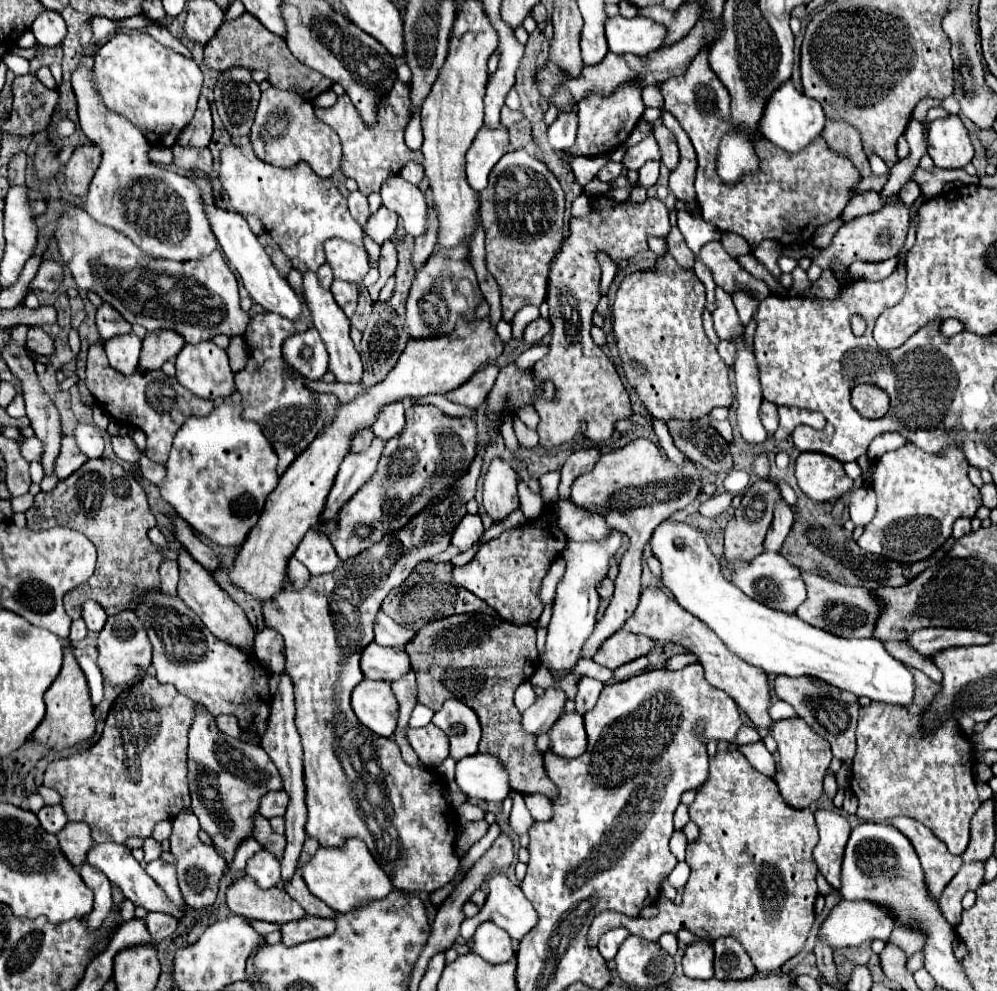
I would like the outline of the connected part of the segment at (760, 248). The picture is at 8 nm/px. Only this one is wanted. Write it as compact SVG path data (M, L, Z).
M768 239L762 241L754 250L755 258L771 272L771 274L778 282L782 274L777 265L781 253L781 244Z

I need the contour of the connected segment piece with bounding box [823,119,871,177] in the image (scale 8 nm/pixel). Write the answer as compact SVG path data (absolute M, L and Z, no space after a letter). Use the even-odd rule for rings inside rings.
M827 119L823 129L823 139L833 151L845 153L863 177L871 175L870 164L863 151L863 143L859 139L859 131L855 131L855 127L843 121Z

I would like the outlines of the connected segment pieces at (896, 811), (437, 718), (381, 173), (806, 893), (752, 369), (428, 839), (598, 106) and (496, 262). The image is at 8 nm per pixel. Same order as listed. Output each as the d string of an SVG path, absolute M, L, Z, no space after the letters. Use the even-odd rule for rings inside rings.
M905 665L915 673L915 703L911 707L899 707L895 703L875 703L859 709L857 723L857 753L853 759L853 781L851 789L859 799L857 817L861 821L885 823L897 815L911 817L929 827L953 855L961 855L969 843L969 819L981 805L975 791L975 749L973 743L963 735L955 719L943 721L937 729L923 727L923 713L929 709L931 699L941 691L941 685L933 683L921 671Z
M447 699L443 707L433 715L433 723L441 727L451 741L449 757L459 761L461 757L477 753L481 725L471 707L467 707L459 699Z
M397 81L391 89L391 93L385 97L385 101L379 107L379 123L375 127L365 127L365 123L359 119L357 109L353 107L351 99L347 95L341 95L337 99L337 103L329 109L323 107L315 107L315 115L327 123L329 127L333 127L337 131L337 135L341 137L341 145L343 145L343 161L341 161L341 171L345 177L351 177L357 181L359 191L363 195L369 193L377 193L381 189L381 183L391 177L397 175L405 163L415 161L423 165L423 153L421 151L409 151L409 147L403 141L403 131L409 123L409 107L411 101L407 99L407 85Z
M729 749L717 753L717 757L709 761L709 781L699 787L695 801L689 805L689 815L699 825L699 839L687 845L685 861L691 867L691 877L683 889L681 905L661 897L657 904L657 917L653 919L629 919L617 911L603 911L591 923L589 943L597 945L605 931L621 925L647 941L657 941L663 931L677 933L681 929L689 929L697 937L709 941L715 941L717 937L737 939L749 953L757 971L781 969L785 961L803 949L815 921L813 905L819 893L815 883L817 865L811 851L819 835L811 809L789 807L771 777L753 769L739 749Z
M737 337L737 361L735 361L735 377L737 377L737 425L741 437L747 443L763 443L767 441L767 431L759 419L759 407L763 401L759 371L755 363L753 349L745 347L745 339Z
M515 363L501 367L491 393L485 399L489 415L489 419L485 421L487 439L479 443L481 451L475 453L471 467L461 479L457 479L455 487L451 487L451 491L447 491L443 499L435 499L435 503L431 503L427 511L421 511L421 515L411 519L411 525L403 527L403 531L397 531L395 535L385 535L379 543L375 543L375 547L361 551L359 555L355 555L355 559L347 559L343 571L333 571L331 575L311 575L309 583L303 589L293 589L293 585L287 583L285 589L279 591L279 595L275 595L275 599L261 603L265 625L275 629L283 637L285 669L295 681L295 703L297 703L295 725L303 739L303 767L305 767L303 779L307 793L305 833L315 837L321 847L341 847L349 837L359 837L361 841L365 841L375 861L391 877L393 887L403 889L407 893L421 893L421 891L433 893L435 889L443 887L453 879L459 867L459 859L455 857L457 815L443 799L441 781L437 779L435 773L407 765L393 739L375 735L373 731L363 727L355 717L351 709L351 691L363 679L363 673L359 669L359 655L365 649L365 645L373 641L375 615L383 599L389 595L389 591L401 587L421 561L427 561L449 547L451 531L455 531L455 527L467 515L465 503L475 497L485 451L493 445L495 433L499 431L503 419L507 415L515 417L519 407L535 405L535 399L553 399L553 395L555 387L551 387L551 383L537 385L535 373L531 369L519 369ZM357 755L365 769L363 773L365 781L357 779ZM375 763L379 767L379 777L369 773L369 769L373 771Z
M623 85L611 97L589 95L587 99L583 99L577 105L577 109L579 109L579 131L577 131L575 147L571 147L571 151L559 153L559 159L563 163L567 163L567 167L569 167L567 155L571 155L571 157L599 157L599 155L609 155L619 145L625 145L627 137L633 133L635 125L639 123L645 105L641 101L639 85L635 85L635 87Z
M519 149L499 159L479 199L487 233L487 269L501 287L503 319L511 323L523 305L539 307L547 297L549 263L563 241L565 195L545 163Z

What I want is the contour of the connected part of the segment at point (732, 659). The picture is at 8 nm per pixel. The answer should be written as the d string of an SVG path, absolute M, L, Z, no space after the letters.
M643 589L637 613L633 613L623 629L639 635L647 635L651 639L659 641L673 641L681 643L687 651L695 653L699 657L699 663L705 669L705 679L717 687L723 689L735 703L747 713L751 723L759 729L771 729L773 719L769 717L769 707L771 707L771 693L769 693L769 677L765 671L759 671L757 667L749 665L747 661L739 659L735 653L727 651L725 643L699 619L695 619L691 613L687 613L673 597L667 597L663 589Z

